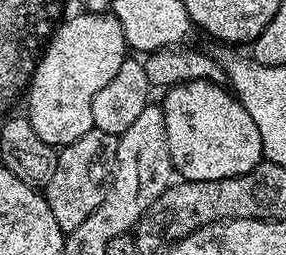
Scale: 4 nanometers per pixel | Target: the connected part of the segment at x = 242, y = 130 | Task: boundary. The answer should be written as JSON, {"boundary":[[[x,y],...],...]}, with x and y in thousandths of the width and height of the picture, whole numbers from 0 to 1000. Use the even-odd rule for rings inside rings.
{"boundary":[[[668,318],[584,345],[573,373],[566,447],[580,573],[608,675],[633,706],[797,702],[881,671],[920,627],[916,553],[895,486],[818,365],[773,329]]]}

